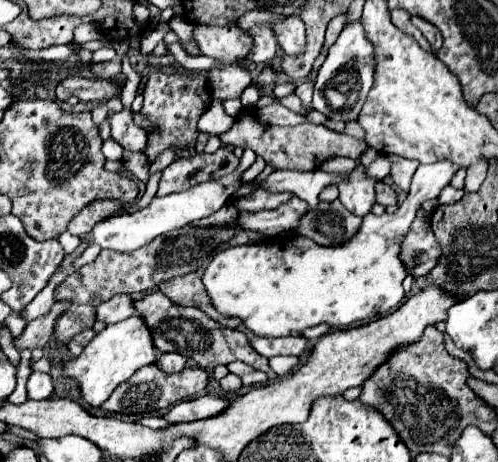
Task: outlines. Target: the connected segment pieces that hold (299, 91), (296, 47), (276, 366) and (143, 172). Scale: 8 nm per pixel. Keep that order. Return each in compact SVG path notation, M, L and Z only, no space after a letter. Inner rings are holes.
M306 78L302 85L300 84L297 89L295 90L295 94L301 98L303 105L307 108L307 114L313 110L312 107L312 95L313 95L313 84L312 82L308 82L313 80L313 78Z
M289 16L283 22L275 22L275 32L287 56L301 56L305 50L305 24L299 16Z
M275 356L275 358L269 358L271 370L277 372L279 376L289 374L297 364L299 364L299 358L295 358L295 356Z
M125 150L121 162L123 162L123 170L125 170L125 172L137 176L137 178L143 180L143 182L149 180L149 174L147 174L149 162L147 162L147 158L145 158L141 152L129 152L129 150Z

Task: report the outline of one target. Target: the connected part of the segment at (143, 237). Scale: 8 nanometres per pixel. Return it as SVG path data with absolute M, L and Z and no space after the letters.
M245 149L240 159L239 168L233 174L225 176L225 180L213 180L213 182L197 184L191 190L175 192L175 194L169 194L169 196L163 196L163 198L155 196L151 200L151 204L143 210L137 210L133 214L111 216L103 222L97 222L91 232L81 236L81 242L87 242L89 246L97 244L101 248L109 248L109 250L117 250L117 252L133 252L137 248L143 248L145 244L149 244L153 238L157 238L161 234L167 234L167 232L181 228L181 226L185 226L193 220L199 220L199 218L205 218L205 216L217 212L229 200L229 196L239 190L239 186L243 184L241 182L243 170L246 170L255 159L256 154L251 149Z

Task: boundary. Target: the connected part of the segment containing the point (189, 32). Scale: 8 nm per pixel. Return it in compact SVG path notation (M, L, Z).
M173 16L173 20L171 20L171 30L179 36L181 44L187 44L193 40L193 28L195 28L195 24L185 20L183 16Z

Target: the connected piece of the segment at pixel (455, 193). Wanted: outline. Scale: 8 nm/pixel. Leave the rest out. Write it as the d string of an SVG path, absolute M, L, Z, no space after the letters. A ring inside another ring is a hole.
M447 185L437 199L440 205L449 205L461 200L463 195L464 191L462 189L455 189L451 185Z

